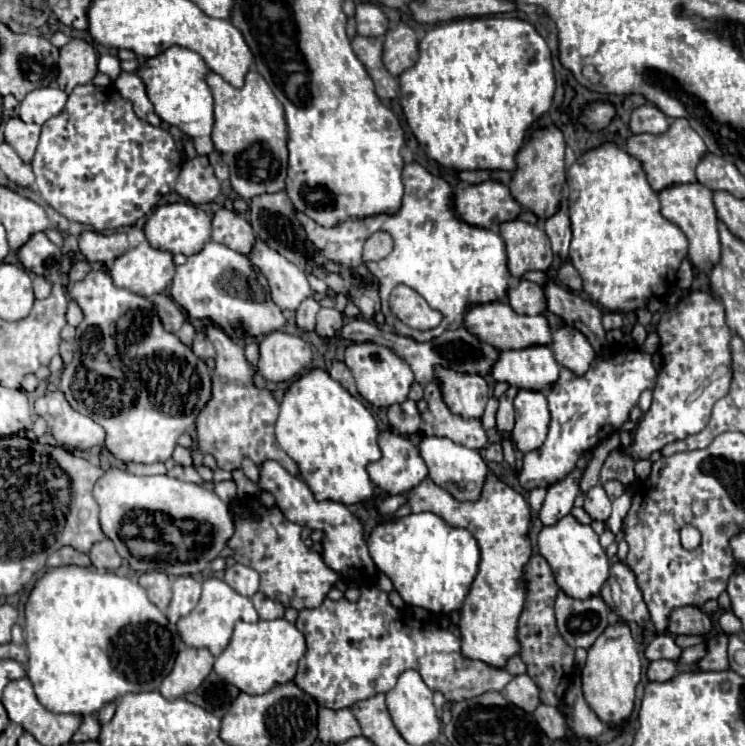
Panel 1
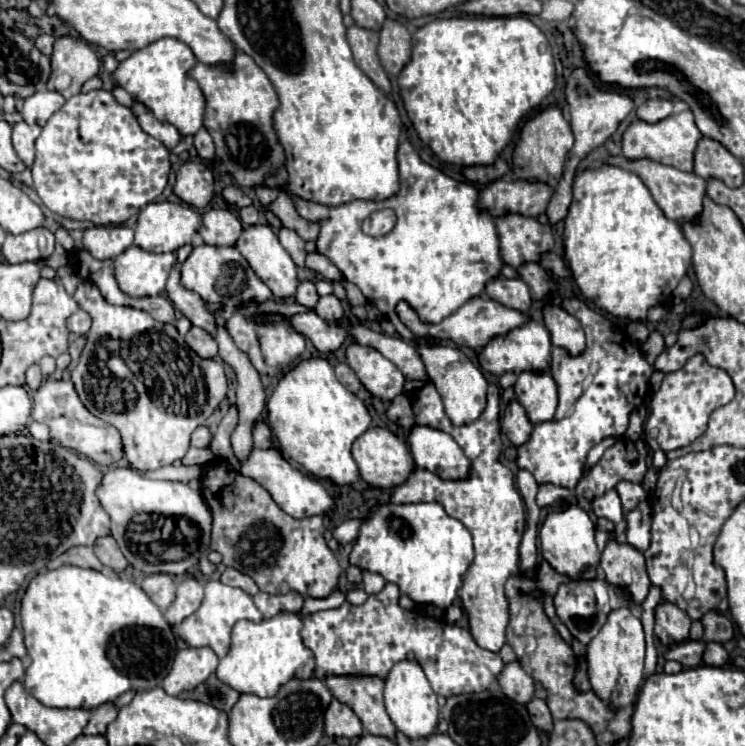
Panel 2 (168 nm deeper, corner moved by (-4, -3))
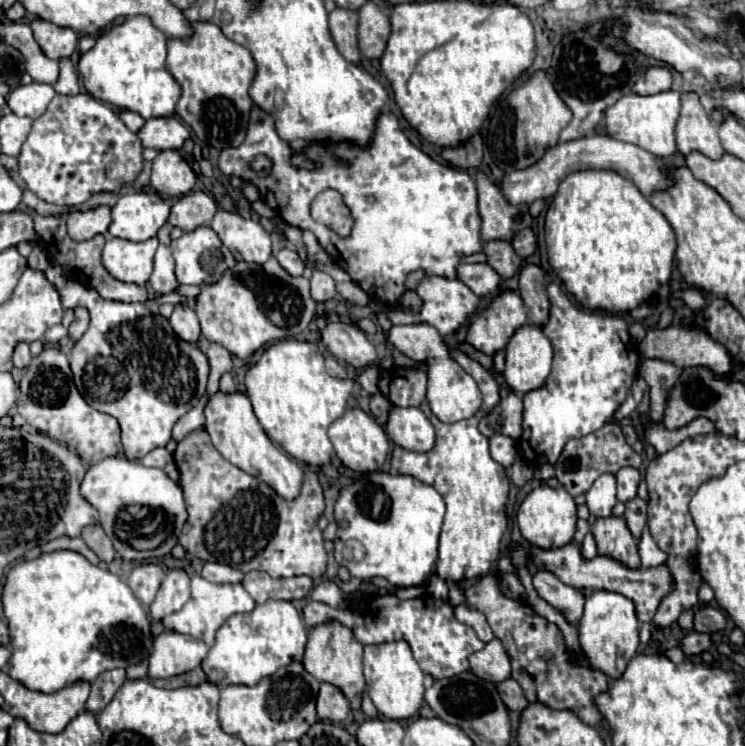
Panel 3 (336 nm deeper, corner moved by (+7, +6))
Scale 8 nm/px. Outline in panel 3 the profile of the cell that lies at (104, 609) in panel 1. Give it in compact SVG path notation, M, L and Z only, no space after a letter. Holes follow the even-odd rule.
M75 551L43 553L37 559L21 561L11 567L1 601L9 623L13 649L7 673L15 681L35 691L53 693L79 679L93 683L99 673L115 667L135 665L143 659L149 659L153 651L153 635L147 615L127 583L123 583L111 571L91 565L83 555Z

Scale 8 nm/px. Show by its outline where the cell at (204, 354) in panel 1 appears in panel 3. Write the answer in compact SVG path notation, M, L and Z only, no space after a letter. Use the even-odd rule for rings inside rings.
M175 305L175 311L169 319L173 331L183 339L183 341L189 341L189 343L195 343L201 335L201 329L199 329L199 321L197 321L197 315L191 307L187 305Z

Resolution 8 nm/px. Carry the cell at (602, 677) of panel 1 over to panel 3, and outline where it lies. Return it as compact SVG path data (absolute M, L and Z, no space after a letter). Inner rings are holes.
M593 591L585 601L583 617L579 619L579 641L593 669L603 671L611 679L621 677L639 645L639 621L633 601L621 593Z

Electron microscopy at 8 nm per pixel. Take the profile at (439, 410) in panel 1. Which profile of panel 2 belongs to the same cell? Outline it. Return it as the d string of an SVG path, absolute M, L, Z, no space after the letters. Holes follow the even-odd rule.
M426 382L420 390L410 396L416 414L416 424L430 426L450 434L464 454L472 460L472 470L468 480L442 480L432 472L414 470L412 476L394 490L392 504L420 504L438 502L444 506L446 514L460 520L474 538L474 562L464 576L464 586L460 588L460 602L470 620L470 634L474 642L490 652L500 652L506 644L508 626L508 598L504 594L504 584L512 574L520 572L520 540L526 528L526 504L520 496L514 474L502 464L500 448L500 392L496 386L488 388L488 406L478 420L466 426L454 426L444 412L442 398L432 382Z

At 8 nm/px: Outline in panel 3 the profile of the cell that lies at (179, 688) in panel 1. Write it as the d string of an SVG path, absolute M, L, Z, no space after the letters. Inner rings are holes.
M163 631L153 641L153 653L149 655L149 677L165 679L165 677L187 673L187 671L201 665L207 651L209 651L209 647L201 639L193 639L193 637L181 635L177 631Z

